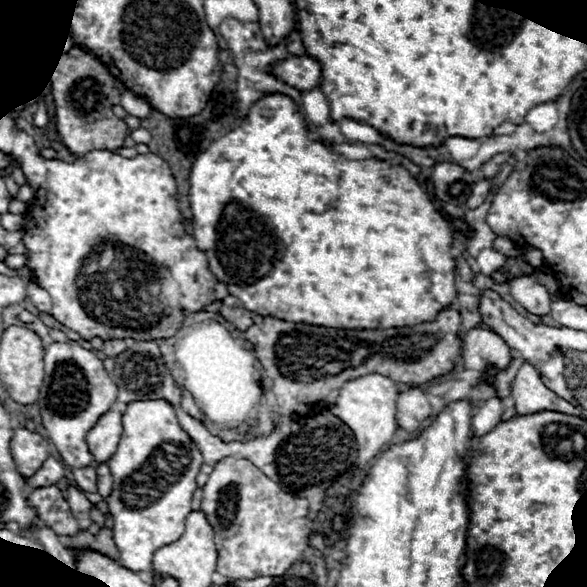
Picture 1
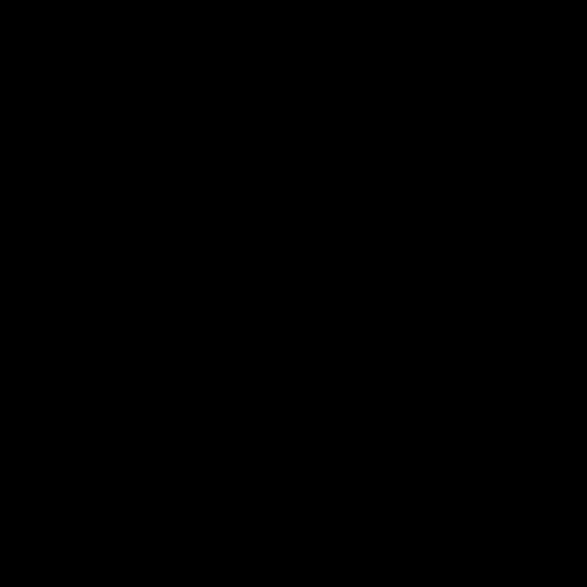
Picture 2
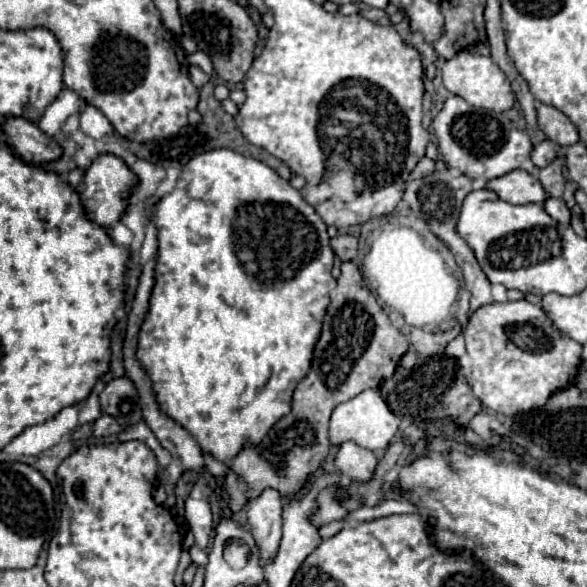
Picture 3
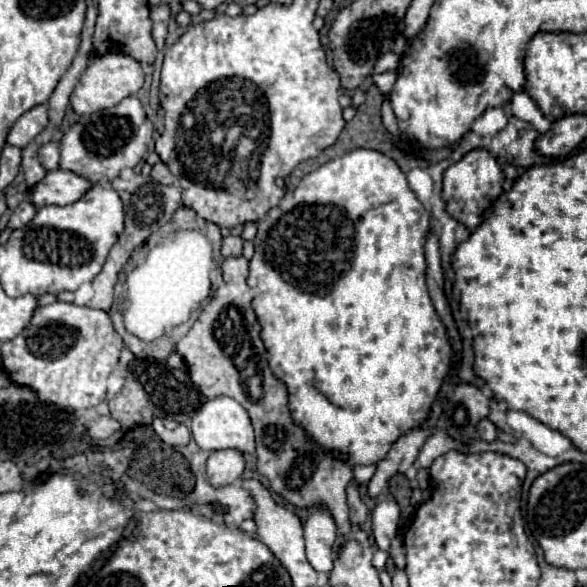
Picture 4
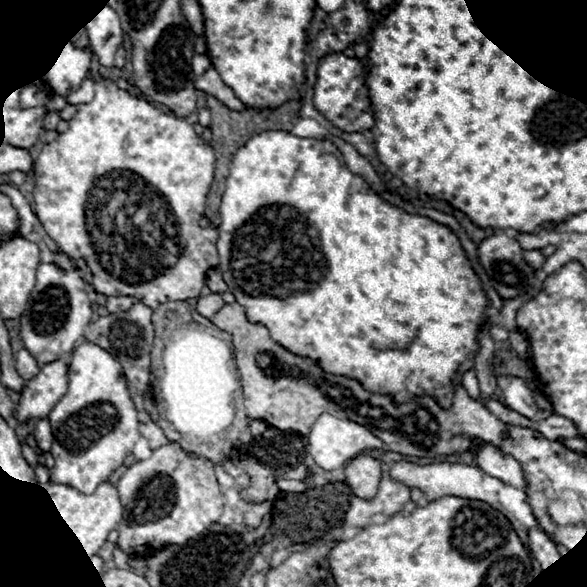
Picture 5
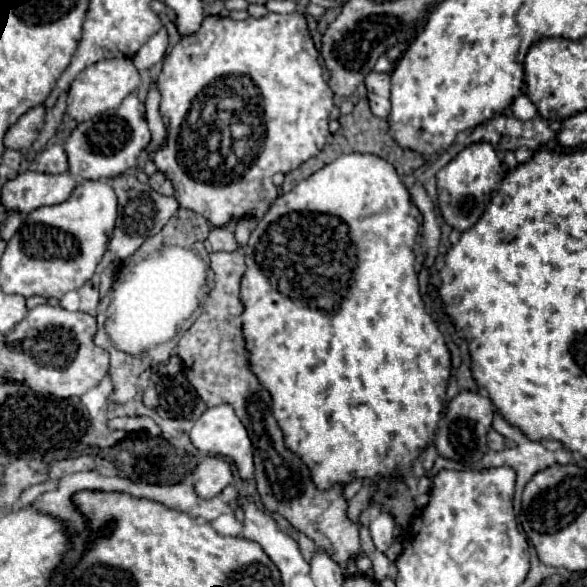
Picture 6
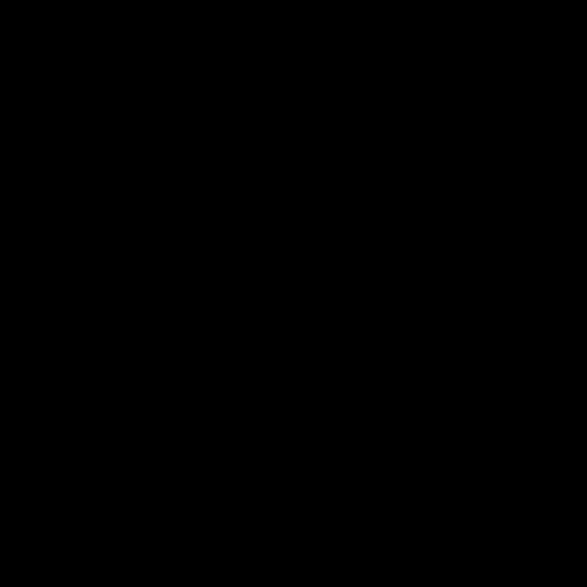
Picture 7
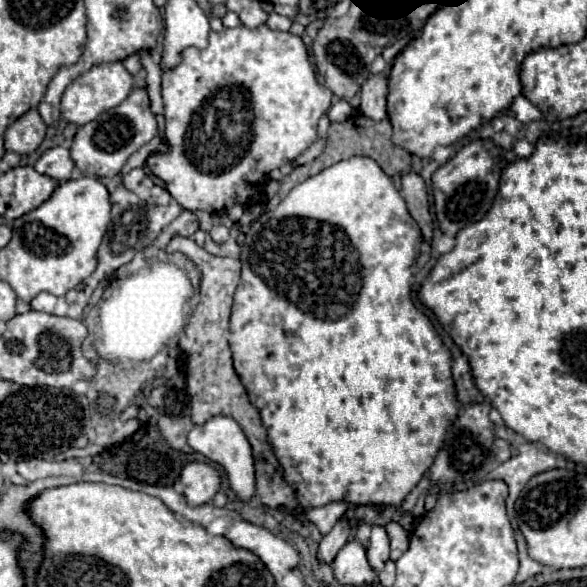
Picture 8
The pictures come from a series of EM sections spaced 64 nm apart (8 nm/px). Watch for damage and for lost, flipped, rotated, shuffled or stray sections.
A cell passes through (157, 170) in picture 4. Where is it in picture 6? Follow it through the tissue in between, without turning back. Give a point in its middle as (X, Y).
(159, 182)

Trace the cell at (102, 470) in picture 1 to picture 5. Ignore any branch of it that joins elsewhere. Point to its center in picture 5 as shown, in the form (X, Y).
(44, 435)

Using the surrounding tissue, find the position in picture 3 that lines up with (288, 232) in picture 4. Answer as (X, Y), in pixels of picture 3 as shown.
(298, 232)

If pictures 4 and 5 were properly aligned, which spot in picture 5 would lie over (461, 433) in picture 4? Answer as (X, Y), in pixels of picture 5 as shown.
(511, 277)

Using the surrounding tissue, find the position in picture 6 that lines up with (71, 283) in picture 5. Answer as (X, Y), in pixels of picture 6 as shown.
(141, 131)

